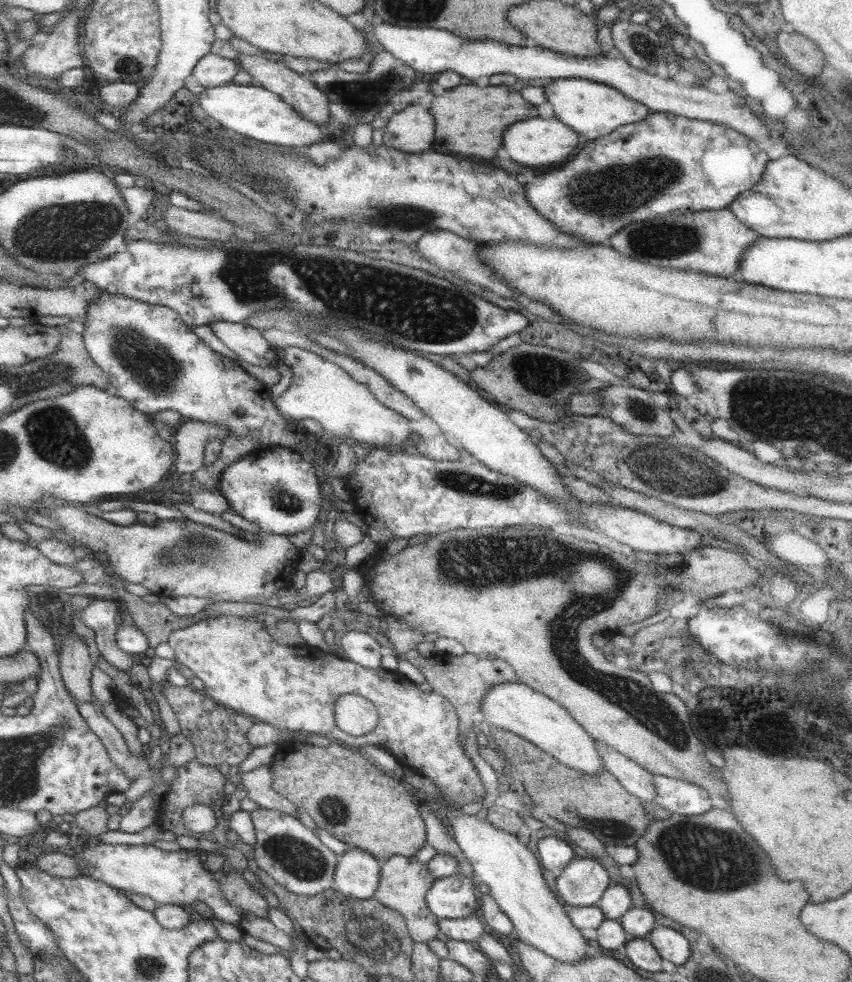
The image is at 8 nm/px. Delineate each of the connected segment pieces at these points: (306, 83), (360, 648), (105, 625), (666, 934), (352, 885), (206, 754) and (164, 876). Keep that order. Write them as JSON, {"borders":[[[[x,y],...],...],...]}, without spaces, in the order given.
{"borders":[[[[241,54],[238,57],[241,66],[254,76],[252,84],[263,86],[271,89],[274,92],[283,96],[288,104],[291,104],[302,117],[308,118],[310,121],[315,121],[320,124],[320,127],[326,124],[332,124],[332,110],[330,110],[330,103],[332,98],[327,95],[316,81],[308,80],[306,76],[298,74],[289,68],[286,63],[281,63],[270,59],[266,55],[250,56],[250,54]]],[[[348,629],[339,642],[339,646],[347,653],[348,658],[363,664],[365,667],[382,668],[382,650],[384,646],[364,630]]],[[[119,597],[93,598],[83,610],[80,620],[96,632],[100,654],[118,670],[129,671],[140,658],[122,650],[118,642],[120,621],[126,611],[124,601]]],[[[657,926],[646,938],[650,940],[662,959],[670,960],[678,966],[686,964],[691,956],[691,945],[688,939],[672,928]]],[[[350,848],[341,856],[336,887],[352,898],[375,897],[383,879],[383,863],[363,848]]],[[[167,684],[165,696],[178,715],[182,733],[189,736],[198,752],[202,764],[220,767],[226,762],[230,766],[240,766],[254,752],[255,746],[249,734],[258,719],[223,705],[210,695],[200,694],[188,685],[178,687]]],[[[106,844],[92,846],[83,852],[84,864],[92,864],[90,876],[107,882],[124,891],[138,892],[151,896],[161,905],[196,904],[201,900],[208,904],[214,915],[222,922],[241,924],[246,915],[245,910],[233,903],[224,892],[222,880],[214,876],[205,863],[202,854],[192,854],[188,850],[166,851],[150,844]]]]}

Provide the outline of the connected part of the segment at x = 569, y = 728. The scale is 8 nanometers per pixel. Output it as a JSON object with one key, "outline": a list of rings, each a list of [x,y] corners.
{"outline":[[[511,682],[496,685],[484,699],[482,709],[492,728],[515,732],[576,770],[596,774],[605,769],[595,739],[580,721],[560,701],[538,692],[529,684]]]}

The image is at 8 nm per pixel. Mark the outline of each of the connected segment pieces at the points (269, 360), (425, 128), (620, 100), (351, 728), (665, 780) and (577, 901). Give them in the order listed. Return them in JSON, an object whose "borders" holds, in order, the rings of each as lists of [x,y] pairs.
{"borders":[[[[218,321],[210,325],[215,334],[238,356],[258,366],[278,367],[282,360],[278,347],[273,345],[262,330],[247,323]]],[[[422,104],[396,114],[387,128],[384,144],[403,151],[424,152],[437,142],[436,118]]],[[[581,78],[555,79],[545,85],[545,94],[553,105],[557,119],[576,129],[587,140],[596,140],[628,124],[646,120],[651,110],[640,101],[624,96],[619,89],[611,85]]],[[[347,694],[336,703],[336,714],[340,728],[354,736],[374,732],[381,723],[379,706],[361,694]]],[[[652,774],[656,789],[653,801],[671,813],[694,816],[713,808],[710,792],[684,779]]],[[[576,857],[557,879],[557,889],[566,904],[594,906],[602,901],[610,876],[596,858]]]]}

